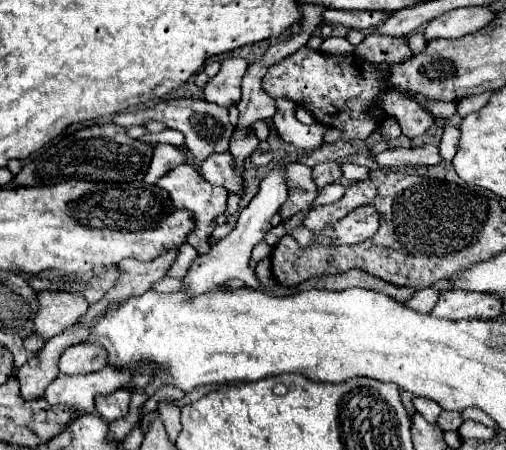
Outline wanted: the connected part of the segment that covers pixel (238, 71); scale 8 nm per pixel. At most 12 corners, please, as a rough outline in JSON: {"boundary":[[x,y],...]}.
{"boundary":[[222,61],[204,87],[204,99],[224,109],[240,101],[248,63]]}

